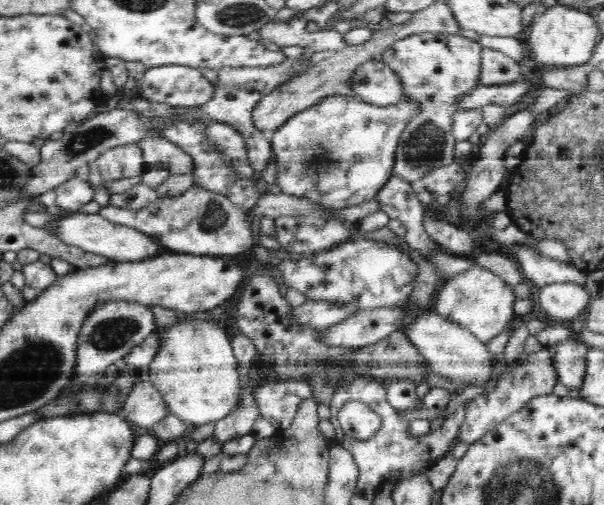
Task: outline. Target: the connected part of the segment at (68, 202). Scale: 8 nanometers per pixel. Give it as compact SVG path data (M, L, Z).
M75 176L54 189L57 193L57 199L55 200L56 209L54 211L69 214L77 213L94 206L96 188L89 182L81 181Z

